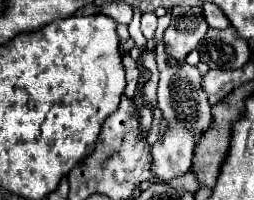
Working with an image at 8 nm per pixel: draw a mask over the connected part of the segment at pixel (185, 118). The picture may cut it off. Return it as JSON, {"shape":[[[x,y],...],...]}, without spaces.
{"shape":[[[155,50],[157,68],[159,68],[159,88],[157,88],[157,100],[159,108],[163,112],[163,118],[169,122],[169,132],[161,136],[159,142],[151,148],[151,172],[157,180],[171,180],[177,176],[183,176],[191,168],[193,160],[193,138],[197,128],[207,128],[211,122],[211,106],[207,104],[207,96],[201,88],[201,72],[191,64],[177,64],[167,66],[163,50]]]}

